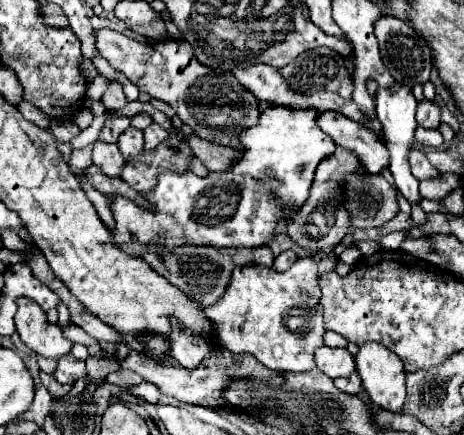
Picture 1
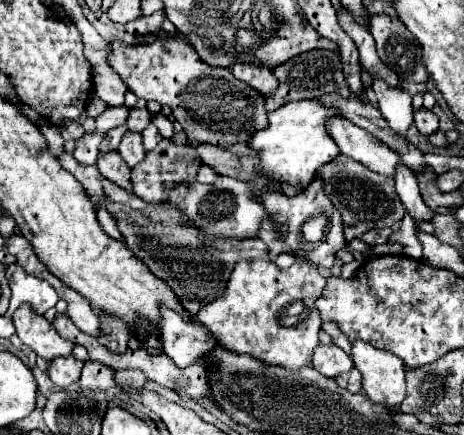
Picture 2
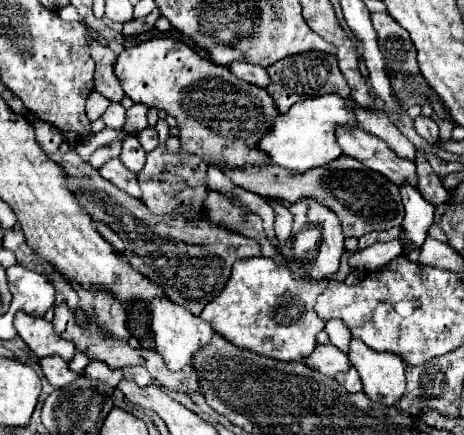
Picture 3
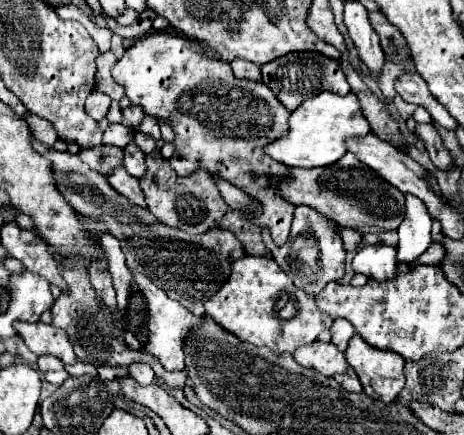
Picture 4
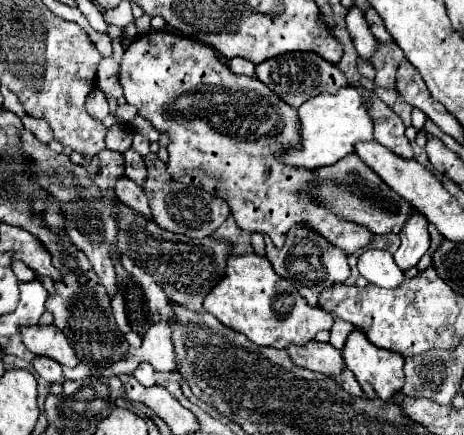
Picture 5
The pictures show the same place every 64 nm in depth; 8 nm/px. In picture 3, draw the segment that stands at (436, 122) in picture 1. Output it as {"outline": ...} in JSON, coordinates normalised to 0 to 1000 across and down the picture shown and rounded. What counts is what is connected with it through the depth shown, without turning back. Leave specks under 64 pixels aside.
{"outline":[[[901,267],[897,276],[892,276],[892,294],[897,294],[897,303],[918,322],[918,326],[927,326],[927,331],[944,331],[944,290],[940,290],[940,280],[931,276],[931,271],[914,271],[914,267]]]}

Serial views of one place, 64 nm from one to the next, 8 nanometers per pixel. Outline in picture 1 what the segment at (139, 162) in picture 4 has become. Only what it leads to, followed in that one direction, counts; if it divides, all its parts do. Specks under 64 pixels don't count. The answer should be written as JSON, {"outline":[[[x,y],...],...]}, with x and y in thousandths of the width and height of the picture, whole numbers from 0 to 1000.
{"outline":[[[276,294],[254,317],[254,340],[259,340],[267,368],[293,363],[310,345],[306,331],[310,331],[310,308],[302,299],[293,299],[293,294]]]}

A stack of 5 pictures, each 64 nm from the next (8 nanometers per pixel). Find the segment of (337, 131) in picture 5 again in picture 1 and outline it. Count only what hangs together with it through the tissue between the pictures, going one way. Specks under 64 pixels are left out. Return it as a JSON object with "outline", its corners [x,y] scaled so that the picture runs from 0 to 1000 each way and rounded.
{"outline":[[[595,244],[569,253],[560,285],[517,308],[530,345],[496,391],[457,395],[444,409],[427,409],[414,395],[349,395],[336,432],[323,446],[306,446],[336,474],[336,487],[297,478],[272,455],[241,460],[237,483],[250,501],[246,552],[284,589],[310,589],[315,575],[345,584],[349,570],[366,575],[401,556],[466,570],[578,561],[595,510],[608,506],[608,474],[647,474],[664,455],[681,382],[724,345],[711,313],[681,290],[681,267],[690,267],[681,248]]]}

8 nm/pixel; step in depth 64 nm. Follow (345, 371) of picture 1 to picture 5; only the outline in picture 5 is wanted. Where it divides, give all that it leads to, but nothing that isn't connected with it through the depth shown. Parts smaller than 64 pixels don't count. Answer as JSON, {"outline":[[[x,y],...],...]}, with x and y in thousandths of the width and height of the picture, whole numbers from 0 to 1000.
{"outline":[[[668,782],[651,795],[629,791],[616,800],[616,809],[634,837],[672,855],[690,855],[698,864],[728,864],[741,846],[737,809],[724,805],[716,791],[690,791],[681,782]]]}

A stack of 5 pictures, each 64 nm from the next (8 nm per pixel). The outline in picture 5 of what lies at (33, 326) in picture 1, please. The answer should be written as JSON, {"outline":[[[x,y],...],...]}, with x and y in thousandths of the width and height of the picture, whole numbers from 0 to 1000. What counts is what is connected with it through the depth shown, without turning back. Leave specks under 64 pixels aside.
{"outline":[[[52,749],[43,754],[47,782],[56,791],[56,800],[65,809],[73,809],[78,818],[103,818],[112,828],[121,828],[134,841],[151,841],[159,846],[168,837],[168,823],[155,805],[155,795],[147,791],[142,772],[116,749]]]}

